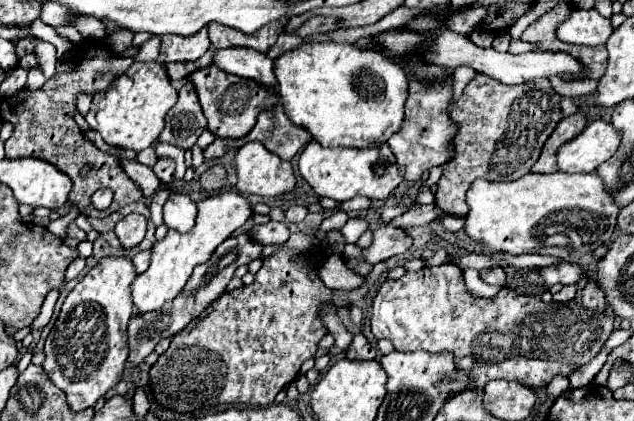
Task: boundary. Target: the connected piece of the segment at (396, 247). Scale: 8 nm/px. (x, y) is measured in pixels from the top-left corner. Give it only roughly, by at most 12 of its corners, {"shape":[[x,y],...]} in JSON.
{"shape":[[382,225],[370,247],[346,245],[344,255],[370,265],[408,251],[408,231]]}

